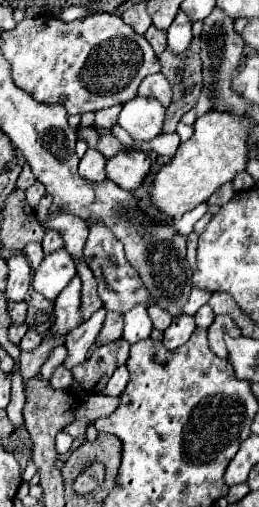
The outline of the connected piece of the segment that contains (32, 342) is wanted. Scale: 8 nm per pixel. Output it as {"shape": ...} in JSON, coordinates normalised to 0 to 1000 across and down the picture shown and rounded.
{"shape":[[[108,651],[100,655],[100,663],[85,667],[85,675],[77,675],[77,690],[131,690],[131,686],[147,686],[154,682],[154,675],[162,675],[162,663],[139,655],[139,651]]]}

